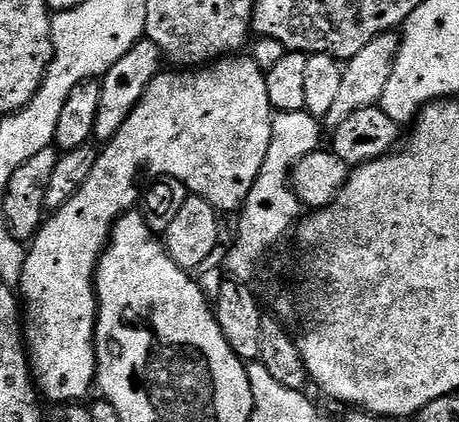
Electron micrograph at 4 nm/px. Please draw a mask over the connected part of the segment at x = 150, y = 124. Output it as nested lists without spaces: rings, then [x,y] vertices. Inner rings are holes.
[[[228,56],[220,58],[218,62],[212,62],[202,68],[175,68],[167,72],[160,72],[157,77],[151,81],[145,88],[141,100],[133,108],[131,115],[121,124],[121,128],[106,143],[107,147],[102,147],[97,156],[97,164],[93,164],[93,173],[85,184],[65,204],[61,209],[54,211],[40,226],[38,234],[31,239],[29,249],[27,250],[27,259],[21,272],[21,280],[17,287],[21,295],[21,325],[25,339],[25,349],[27,360],[31,368],[33,381],[42,397],[51,402],[61,402],[60,404],[78,403],[86,399],[85,396],[90,392],[91,386],[97,382],[97,367],[95,364],[95,319],[97,317],[97,299],[95,296],[95,271],[99,268],[99,261],[103,258],[103,252],[107,249],[107,243],[111,240],[111,230],[115,226],[115,221],[123,217],[124,214],[132,213],[138,207],[141,201],[141,191],[148,185],[149,180],[157,178],[176,178],[185,184],[185,188],[194,197],[209,200],[213,208],[220,212],[226,210],[238,211],[249,196],[250,189],[253,188],[254,181],[257,180],[258,173],[261,172],[261,166],[265,164],[265,156],[269,149],[271,119],[273,111],[269,104],[269,88],[267,87],[267,76],[264,70],[255,63],[254,58],[250,56]]]

